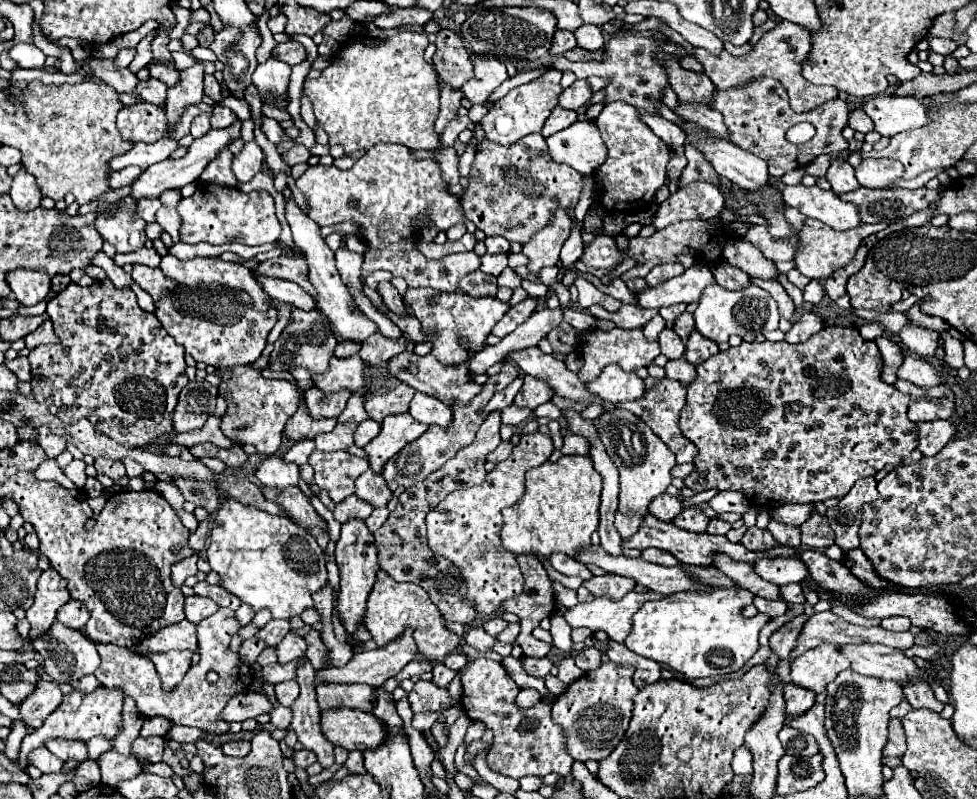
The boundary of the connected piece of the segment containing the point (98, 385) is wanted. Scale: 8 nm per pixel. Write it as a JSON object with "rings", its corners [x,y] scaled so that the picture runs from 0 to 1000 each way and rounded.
{"rings":[[[111,348],[102,350],[102,353],[96,353],[94,358],[78,358],[78,355],[70,355],[68,363],[63,363],[55,375],[49,378],[49,395],[55,406],[55,416],[59,418],[61,423],[61,431],[51,431],[51,433],[39,433],[31,441],[29,451],[33,456],[33,493],[37,498],[39,506],[47,508],[55,521],[59,521],[63,528],[78,528],[84,523],[90,523],[92,531],[113,546],[115,551],[119,551],[121,556],[125,558],[131,558],[131,561],[147,561],[156,553],[160,553],[166,543],[172,543],[176,538],[176,516],[178,516],[178,508],[182,503],[182,493],[184,488],[192,481],[192,471],[190,471],[190,453],[188,453],[188,438],[186,433],[182,433],[178,428],[178,423],[174,423],[174,418],[170,418],[168,408],[164,406],[164,401],[156,393],[156,390],[149,390],[141,383],[139,378],[139,370],[133,360],[119,360]]]}

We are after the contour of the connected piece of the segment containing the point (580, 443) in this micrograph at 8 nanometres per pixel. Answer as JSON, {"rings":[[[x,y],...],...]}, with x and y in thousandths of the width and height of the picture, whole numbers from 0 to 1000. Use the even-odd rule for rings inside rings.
{"rings":[[[577,523],[573,526],[573,533],[575,533],[575,536],[579,536],[579,546],[577,546],[577,558],[575,558],[575,568],[602,571],[602,561],[604,561],[602,551],[600,551],[600,548],[596,548],[596,546],[590,546],[590,543],[585,543],[585,541],[581,538],[581,531],[579,531],[579,526],[577,526]]]}

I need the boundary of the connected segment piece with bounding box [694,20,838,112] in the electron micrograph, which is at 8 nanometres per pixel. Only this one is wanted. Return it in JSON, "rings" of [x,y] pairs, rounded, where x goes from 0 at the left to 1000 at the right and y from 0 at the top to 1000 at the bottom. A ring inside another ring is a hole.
{"rings":[[[800,25],[794,35],[790,35],[788,40],[784,40],[764,70],[747,70],[745,65],[739,65],[735,70],[727,68],[725,63],[712,60],[710,63],[710,73],[719,80],[721,93],[729,100],[729,105],[735,113],[745,113],[745,110],[753,110],[759,103],[768,103],[772,98],[780,98],[780,95],[788,95],[800,103],[800,108],[805,110],[807,120],[809,120],[809,135],[813,140],[829,140],[833,135],[837,135],[841,128],[852,125],[858,120],[858,113],[854,108],[833,108],[827,100],[823,100],[821,95],[821,78],[825,73],[825,68],[829,65],[829,40],[817,30],[805,28]]]}

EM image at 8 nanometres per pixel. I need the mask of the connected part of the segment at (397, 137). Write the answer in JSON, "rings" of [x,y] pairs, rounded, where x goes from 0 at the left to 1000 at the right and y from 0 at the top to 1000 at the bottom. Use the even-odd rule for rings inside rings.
{"rings":[[[416,38],[405,45],[364,45],[340,68],[338,83],[328,98],[315,100],[311,113],[321,133],[325,155],[336,168],[338,183],[352,183],[354,193],[379,185],[387,178],[411,180],[420,188],[444,188],[444,200],[452,213],[456,230],[469,230],[469,195],[450,178],[444,165],[444,150],[450,138],[448,95],[434,78],[438,45]]]}

